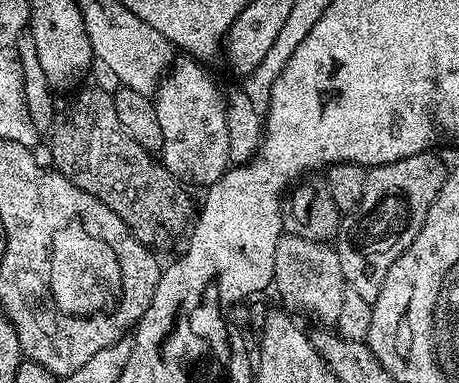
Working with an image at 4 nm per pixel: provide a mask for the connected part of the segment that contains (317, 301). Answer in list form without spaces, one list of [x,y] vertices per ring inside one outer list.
[[[284,234],[277,242],[273,288],[283,295],[288,309],[296,308],[312,316],[319,323],[316,325],[334,326],[341,315],[341,302],[347,293],[341,274],[341,258],[330,243]]]

